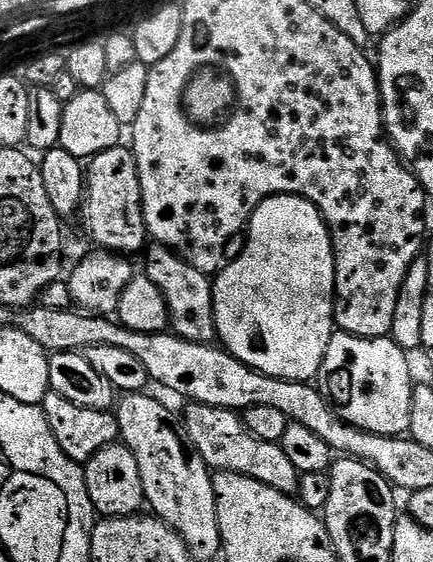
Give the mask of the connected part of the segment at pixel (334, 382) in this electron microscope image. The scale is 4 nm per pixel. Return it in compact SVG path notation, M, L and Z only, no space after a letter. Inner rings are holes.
M334 333L320 372L320 377L325 378L323 390L329 405L345 422L369 434L408 435L413 425L415 387L409 358L392 337L356 338L353 334Z

